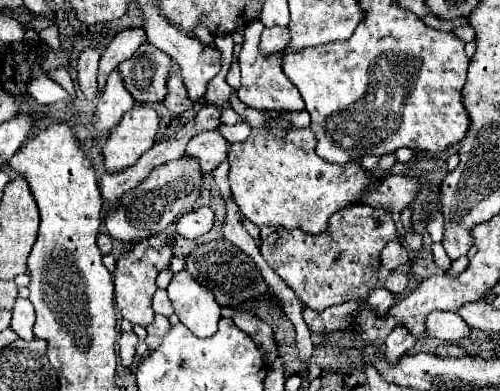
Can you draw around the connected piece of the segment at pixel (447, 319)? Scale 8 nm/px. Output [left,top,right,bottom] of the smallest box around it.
[428,311,470,343]

